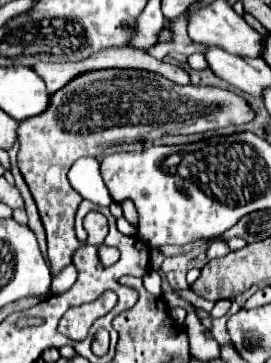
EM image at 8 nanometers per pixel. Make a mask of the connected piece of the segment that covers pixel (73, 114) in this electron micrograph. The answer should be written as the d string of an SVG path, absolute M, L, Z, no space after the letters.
M107 69L85 73L85 77L77 77L77 81L57 91L45 115L21 121L17 129L21 143L17 165L47 233L51 273L55 275L71 263L79 243L75 237L75 213L83 197L67 181L67 171L79 157L97 157L101 149L119 143L149 141L179 133L203 133L227 125L243 125L253 119L255 111L235 91L207 85L183 87L149 71Z

